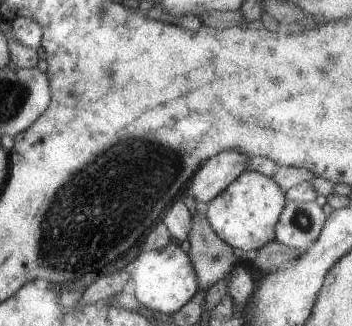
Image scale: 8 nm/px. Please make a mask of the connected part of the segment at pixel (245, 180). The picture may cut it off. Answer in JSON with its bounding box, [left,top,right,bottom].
[205,172,286,251]

